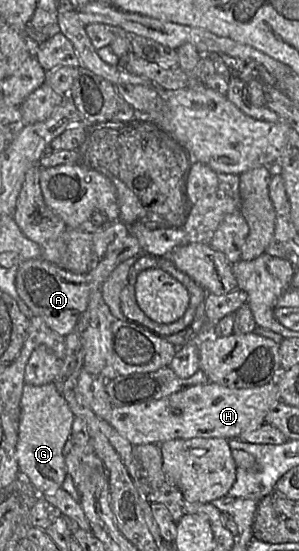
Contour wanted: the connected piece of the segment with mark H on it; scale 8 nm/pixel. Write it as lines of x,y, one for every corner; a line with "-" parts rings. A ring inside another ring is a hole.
215,383
196,385
160,400
112,408
108,423
132,446
155,444
174,439
239,438
244,432
264,424
269,410
278,403
277,385
268,383
247,389
233,389

